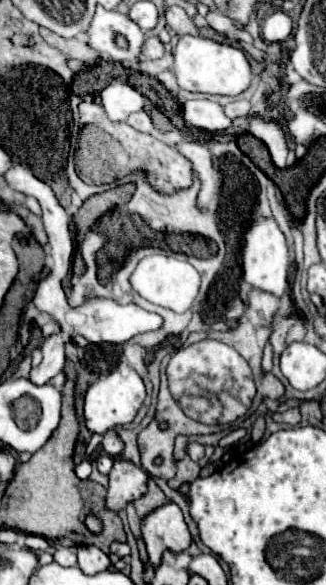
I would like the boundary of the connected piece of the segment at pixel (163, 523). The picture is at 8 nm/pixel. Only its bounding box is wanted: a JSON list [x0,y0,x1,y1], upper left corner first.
[142,503,192,567]

